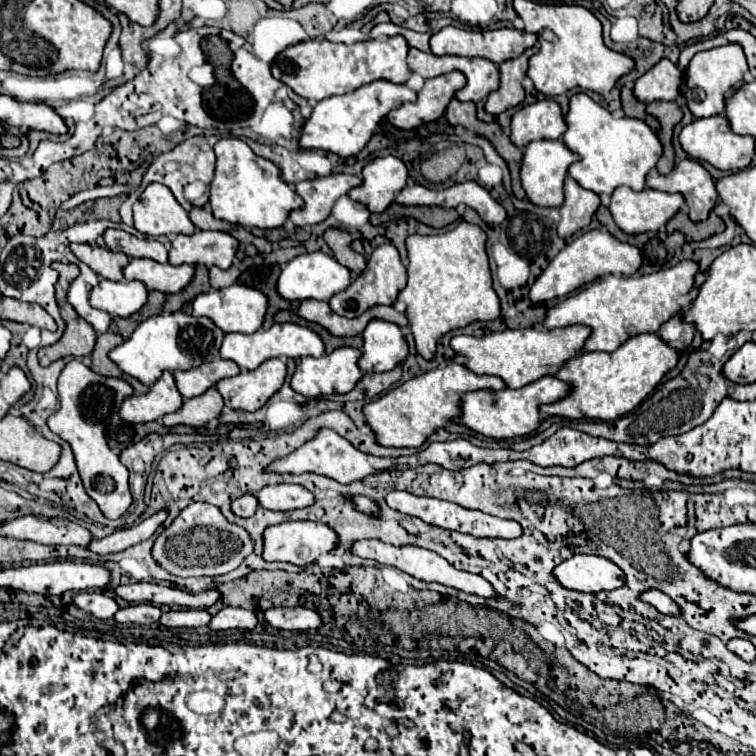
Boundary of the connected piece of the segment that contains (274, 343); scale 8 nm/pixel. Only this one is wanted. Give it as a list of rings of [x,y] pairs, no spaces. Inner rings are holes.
[[[275,323],[271,329],[259,329],[251,335],[245,333],[227,333],[221,345],[221,357],[235,361],[241,369],[253,371],[261,363],[273,357],[291,357],[291,359],[301,359],[301,357],[321,357],[325,353],[325,345],[321,337],[311,331],[309,327],[301,327],[297,323]]]

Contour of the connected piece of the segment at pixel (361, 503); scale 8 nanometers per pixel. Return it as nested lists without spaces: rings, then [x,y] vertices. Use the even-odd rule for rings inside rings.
[[[357,495],[357,497],[347,497],[349,503],[353,505],[353,509],[357,509],[359,513],[373,513],[373,517],[377,517],[377,503],[369,497],[363,497],[363,495]]]

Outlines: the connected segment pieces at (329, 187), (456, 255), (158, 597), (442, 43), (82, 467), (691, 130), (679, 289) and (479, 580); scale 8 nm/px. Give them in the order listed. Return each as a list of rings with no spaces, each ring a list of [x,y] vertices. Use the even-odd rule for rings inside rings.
[[[335,173],[327,177],[317,177],[313,181],[301,181],[295,185],[295,191],[305,201],[303,209],[297,209],[289,215],[289,219],[297,227],[315,225],[329,217],[331,207],[341,195],[347,195],[353,187],[361,185],[361,177]]]
[[[465,221],[441,235],[407,237],[409,281],[399,293],[399,301],[407,305],[405,315],[423,359],[435,359],[437,343],[445,333],[467,327],[473,321],[493,321],[499,317],[499,297],[493,291],[485,243],[485,231]]]
[[[129,583],[119,585],[115,593],[129,603],[153,603],[153,605],[181,605],[191,609],[205,609],[219,599],[219,593],[203,591],[203,593],[187,593],[181,589],[171,589],[159,583]]]
[[[443,27],[439,33],[431,35],[431,51],[435,55],[461,55],[461,57],[483,57],[497,65],[503,61],[519,57],[527,47],[533,47],[537,41],[535,33],[519,29],[495,29],[495,31],[465,31],[457,27]]]
[[[73,359],[65,365],[65,369],[59,375],[61,407],[47,421],[49,429],[71,445],[85,491],[99,505],[101,513],[107,519],[123,517],[131,505],[131,493],[127,485],[129,471],[105,441],[105,425],[111,421],[115,413],[119,413],[121,401],[125,401],[125,397],[131,395],[133,387],[127,381],[97,375],[87,365]]]
[[[725,115],[693,119],[689,125],[683,127],[683,131],[679,135],[679,143],[691,159],[697,159],[697,161],[703,159],[721,171],[745,169],[751,163],[751,157],[755,155],[755,139],[749,135],[733,133],[733,129],[729,129],[729,121]]]
[[[681,261],[675,267],[641,277],[605,275],[593,285],[569,295],[563,303],[551,307],[543,325],[549,329],[577,323],[589,325],[593,333],[585,343],[585,351],[615,351],[627,339],[639,333],[657,333],[657,329],[661,329],[661,325],[679,311],[677,299],[689,293],[697,271],[699,265],[695,261]]]
[[[363,539],[363,541],[355,541],[351,545],[351,553],[357,555],[357,557],[363,557],[363,559],[373,559],[381,565],[389,565],[389,567],[397,567],[409,575],[413,575],[415,579],[421,579],[425,583],[441,583],[441,585],[447,585],[447,587],[453,587],[457,591],[463,591],[463,593],[471,593],[471,595],[479,595],[479,597],[485,597],[485,599],[501,599],[501,595],[493,589],[493,585],[489,581],[485,581],[483,577],[479,575],[473,575],[469,571],[459,571],[455,567],[451,567],[443,557],[439,557],[437,553],[429,551],[429,549],[423,549],[423,547],[415,547],[415,545],[407,545],[407,547],[393,547],[393,545],[387,545],[387,543],[381,543],[381,541],[375,541],[375,539]]]

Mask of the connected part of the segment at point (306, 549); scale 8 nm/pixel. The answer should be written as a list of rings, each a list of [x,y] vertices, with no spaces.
[[[285,521],[271,525],[263,533],[263,559],[309,565],[319,555],[331,551],[337,535],[325,523]]]

